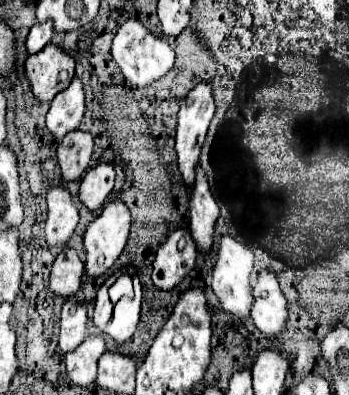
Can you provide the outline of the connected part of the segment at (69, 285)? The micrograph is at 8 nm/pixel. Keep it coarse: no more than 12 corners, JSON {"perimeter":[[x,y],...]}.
{"perimeter":[[63,249],[53,263],[49,289],[73,299],[81,289],[83,261]]}

